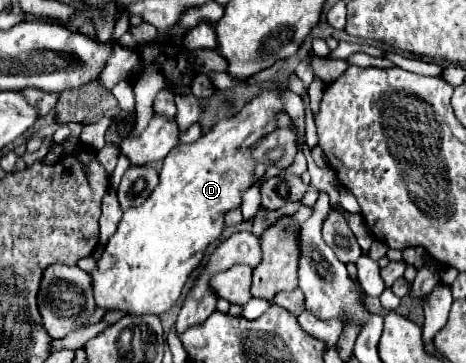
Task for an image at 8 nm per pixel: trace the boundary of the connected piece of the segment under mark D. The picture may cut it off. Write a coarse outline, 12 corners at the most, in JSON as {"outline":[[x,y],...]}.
{"outline":[[287,80],[163,160],[97,260],[103,310],[171,310],[241,204]]}

